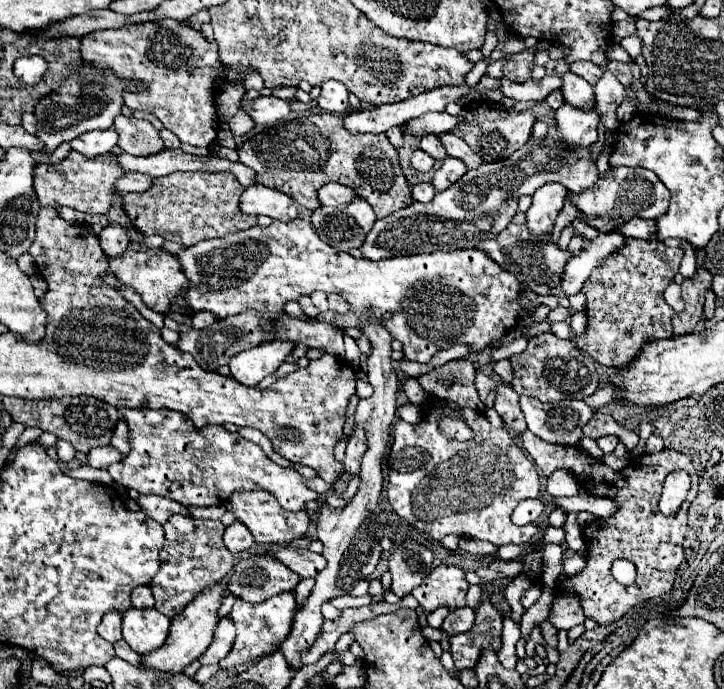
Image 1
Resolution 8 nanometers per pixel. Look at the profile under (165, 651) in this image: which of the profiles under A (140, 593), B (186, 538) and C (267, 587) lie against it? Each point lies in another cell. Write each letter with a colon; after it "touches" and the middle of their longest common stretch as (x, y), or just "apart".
A: apart
B: touches (195, 596)
C: touches (227, 587)

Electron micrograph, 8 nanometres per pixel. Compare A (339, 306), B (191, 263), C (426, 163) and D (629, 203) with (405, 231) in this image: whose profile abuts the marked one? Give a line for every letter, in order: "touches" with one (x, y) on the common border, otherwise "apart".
A: apart
B: touches (418, 253)
C: apart
D: touches (589, 188)

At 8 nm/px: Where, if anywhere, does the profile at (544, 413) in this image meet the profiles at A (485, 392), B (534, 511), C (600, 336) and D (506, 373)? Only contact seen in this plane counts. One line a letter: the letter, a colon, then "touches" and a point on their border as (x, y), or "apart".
A: apart
B: apart
C: apart
D: apart

